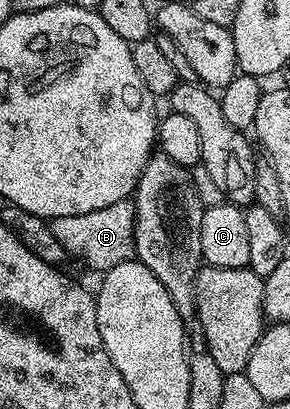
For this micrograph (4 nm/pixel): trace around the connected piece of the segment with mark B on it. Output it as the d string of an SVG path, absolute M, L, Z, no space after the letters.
M124 199L84 215L58 216L49 225L53 237L66 250L83 257L85 263L99 273L105 273L120 262L129 261L135 256L135 209L131 200Z

